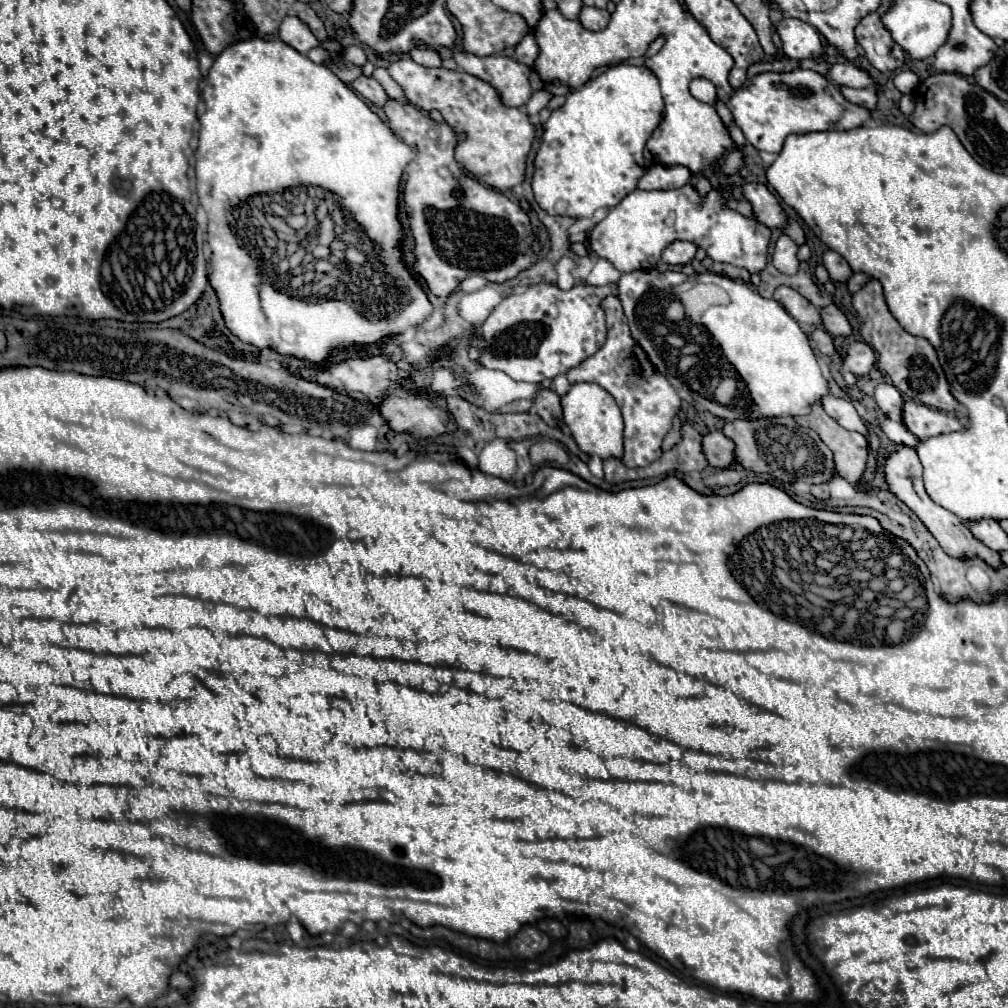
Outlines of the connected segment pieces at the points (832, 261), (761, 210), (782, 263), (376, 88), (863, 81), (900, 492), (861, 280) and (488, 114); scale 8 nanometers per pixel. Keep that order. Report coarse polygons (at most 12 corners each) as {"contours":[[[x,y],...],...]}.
{"contours":[[[836,251],[822,261],[832,281],[842,283],[852,275],[848,261]],[[762,183],[744,185],[744,197],[760,223],[784,229],[788,215]],[[782,235],[772,253],[778,271],[794,275],[798,271],[796,245]],[[360,75],[352,89],[382,107],[388,99],[376,79]],[[854,63],[832,65],[828,79],[854,89],[876,79]],[[916,449],[886,459],[890,491],[906,503],[942,549],[1000,569],[996,551],[944,507],[922,481]],[[854,273],[848,281],[848,293],[854,295],[872,277],[866,273]],[[388,65],[406,99],[468,135],[456,161],[500,191],[526,177],[536,127],[462,69]]]}

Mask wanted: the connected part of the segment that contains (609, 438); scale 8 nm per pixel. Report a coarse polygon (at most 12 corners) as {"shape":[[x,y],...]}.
{"shape":[[600,385],[562,397],[578,447],[602,461],[622,457],[622,415]]}

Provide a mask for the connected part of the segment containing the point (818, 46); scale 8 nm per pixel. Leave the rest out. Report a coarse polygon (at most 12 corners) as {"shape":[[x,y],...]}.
{"shape":[[794,17],[776,25],[792,59],[822,55],[818,31]]}

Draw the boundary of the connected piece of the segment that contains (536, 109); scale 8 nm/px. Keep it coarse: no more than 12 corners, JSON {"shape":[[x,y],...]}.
{"shape":[[534,91],[526,103],[528,115],[536,115],[548,105],[552,95]]}

